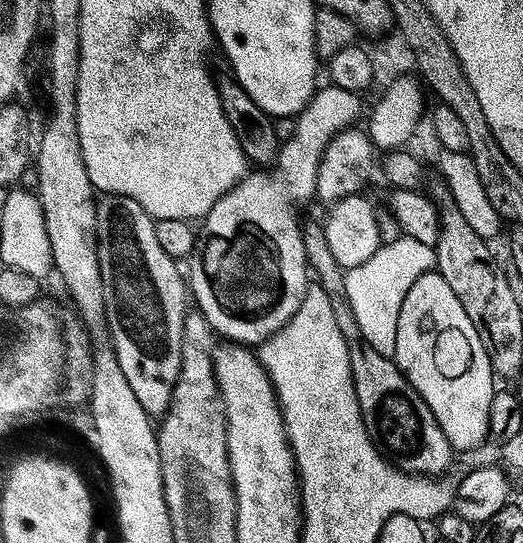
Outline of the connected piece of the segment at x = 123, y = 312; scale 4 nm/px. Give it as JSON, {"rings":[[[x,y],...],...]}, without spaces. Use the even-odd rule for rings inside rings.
{"rings":[[[103,194],[96,199],[95,209],[97,210],[97,262],[101,268],[101,290],[105,294],[105,314],[107,315],[107,329],[111,331],[111,347],[117,354],[117,362],[121,362],[125,382],[129,382],[133,394],[137,394],[137,402],[141,402],[148,416],[159,418],[167,411],[173,386],[181,368],[181,338],[183,337],[183,319],[189,310],[189,305],[187,305],[187,300],[189,304],[189,288],[185,283],[184,273],[183,276],[179,273],[180,265],[173,258],[169,258],[169,254],[165,254],[165,250],[161,250],[161,246],[157,243],[155,220],[140,204],[133,202],[133,198]]]}

